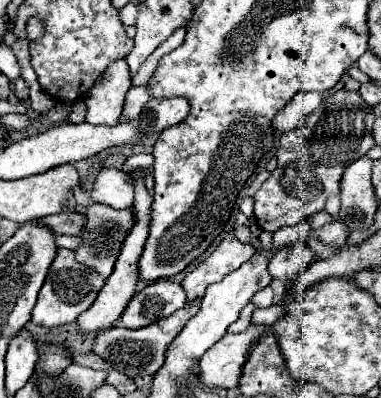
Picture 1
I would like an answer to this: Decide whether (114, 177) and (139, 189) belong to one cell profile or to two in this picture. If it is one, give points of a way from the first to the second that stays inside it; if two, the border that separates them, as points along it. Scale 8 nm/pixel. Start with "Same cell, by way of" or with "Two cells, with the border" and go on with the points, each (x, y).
Two cells, with the border (127, 173), (130, 175), (130, 178), (132, 178), (134, 185), (135, 199), (133, 207)

